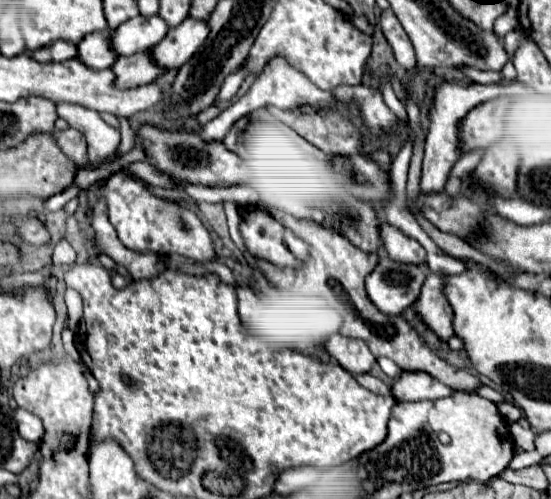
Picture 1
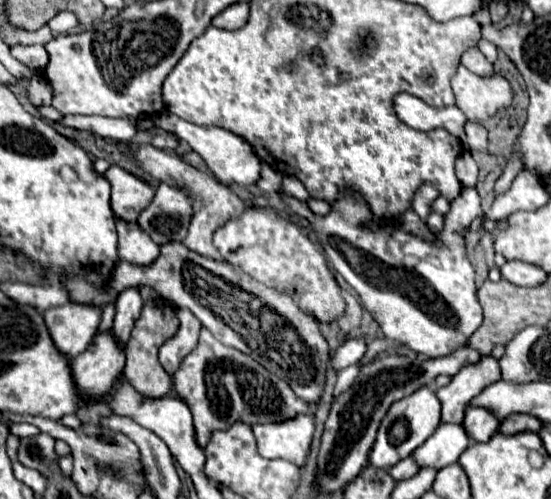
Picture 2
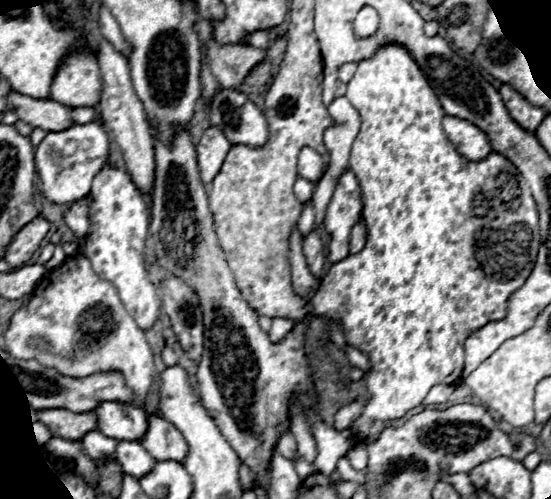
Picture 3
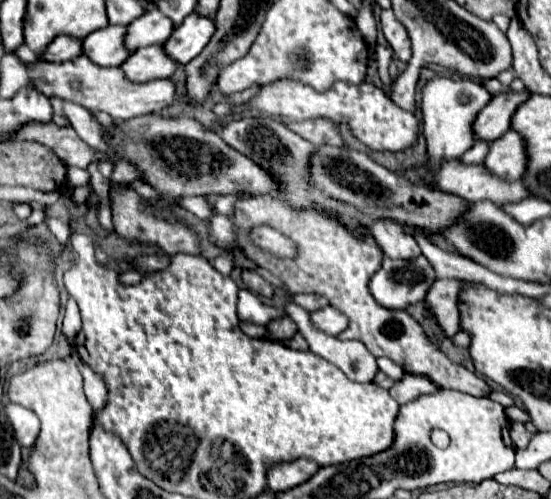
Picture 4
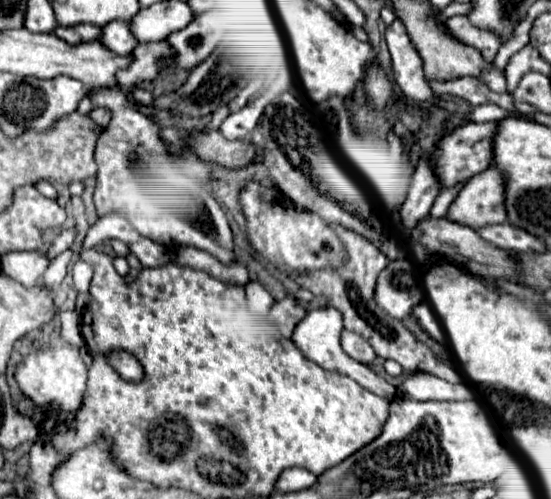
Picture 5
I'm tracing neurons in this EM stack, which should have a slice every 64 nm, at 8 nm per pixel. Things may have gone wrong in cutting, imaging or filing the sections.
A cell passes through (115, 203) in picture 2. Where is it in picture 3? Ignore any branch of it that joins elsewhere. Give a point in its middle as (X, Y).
(228, 61)

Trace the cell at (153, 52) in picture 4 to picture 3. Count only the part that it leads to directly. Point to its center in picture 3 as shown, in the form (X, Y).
(162, 440)

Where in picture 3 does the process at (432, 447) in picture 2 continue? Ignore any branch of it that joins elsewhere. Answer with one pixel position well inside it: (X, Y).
(134, 459)

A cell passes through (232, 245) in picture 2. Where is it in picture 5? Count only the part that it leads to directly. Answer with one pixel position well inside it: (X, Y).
(295, 241)

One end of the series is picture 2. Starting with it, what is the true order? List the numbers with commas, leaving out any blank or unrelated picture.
2, 5, 1, 4, 3

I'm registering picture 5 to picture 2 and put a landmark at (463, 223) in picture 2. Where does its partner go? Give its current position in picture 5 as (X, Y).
(96, 247)

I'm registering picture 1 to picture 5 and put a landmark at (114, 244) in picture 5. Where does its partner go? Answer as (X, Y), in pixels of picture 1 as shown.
(105, 261)

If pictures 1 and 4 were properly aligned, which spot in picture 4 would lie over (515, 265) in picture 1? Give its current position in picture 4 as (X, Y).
(515, 265)

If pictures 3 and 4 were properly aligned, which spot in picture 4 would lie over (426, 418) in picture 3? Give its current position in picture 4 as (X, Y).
(56, 303)

